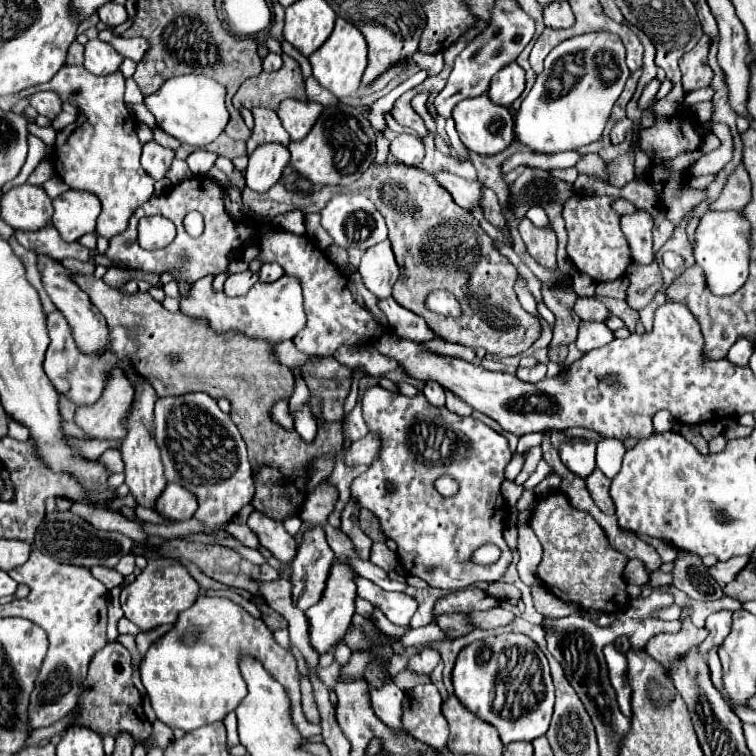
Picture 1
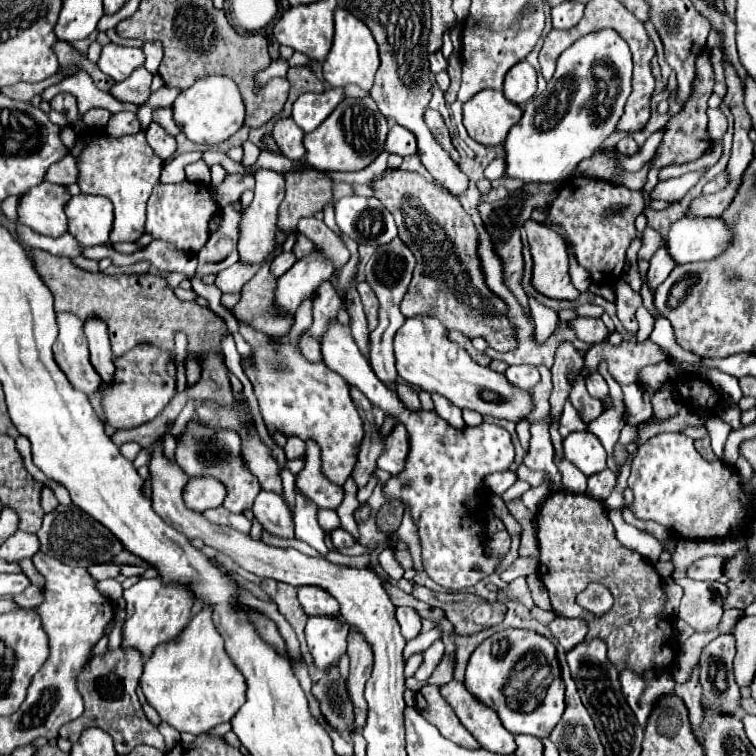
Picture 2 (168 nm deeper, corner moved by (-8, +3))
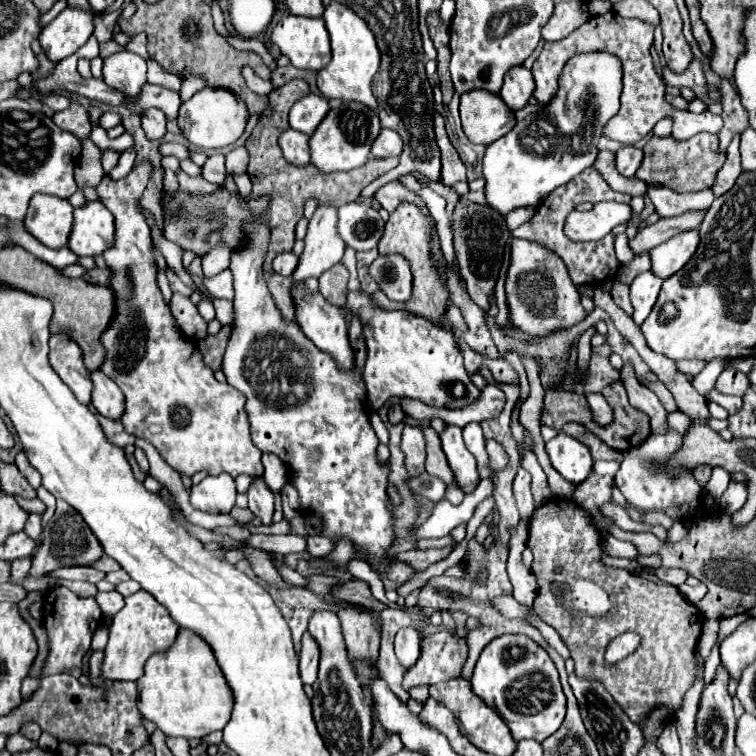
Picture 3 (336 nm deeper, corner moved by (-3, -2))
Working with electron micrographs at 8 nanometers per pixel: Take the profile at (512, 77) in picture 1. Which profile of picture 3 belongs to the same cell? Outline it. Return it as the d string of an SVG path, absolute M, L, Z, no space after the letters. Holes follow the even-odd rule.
M520 65L520 67L512 67L512 71L506 73L504 85L500 89L500 97L512 111L518 111L528 103L532 91L534 91L534 77L526 67Z

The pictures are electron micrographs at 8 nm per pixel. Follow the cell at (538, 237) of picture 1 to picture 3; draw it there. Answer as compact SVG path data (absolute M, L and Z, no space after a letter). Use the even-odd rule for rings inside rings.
M512 239L510 243L506 303L508 321L524 333L538 337L546 337L560 329L570 329L588 315L580 305L580 293L572 283L564 263L552 251L544 251L544 247L524 239Z

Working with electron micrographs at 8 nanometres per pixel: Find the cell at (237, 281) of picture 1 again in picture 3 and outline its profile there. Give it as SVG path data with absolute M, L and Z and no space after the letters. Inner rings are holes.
M226 269L220 275L212 277L212 279L204 279L204 285L208 287L208 291L212 293L212 297L218 299L234 299L234 285L232 285L232 271Z

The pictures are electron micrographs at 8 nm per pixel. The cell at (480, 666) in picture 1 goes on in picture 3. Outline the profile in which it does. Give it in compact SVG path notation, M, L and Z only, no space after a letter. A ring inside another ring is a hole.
M502 635L484 647L472 675L472 691L500 713L516 741L544 741L558 731L566 715L558 671L548 653L526 635Z

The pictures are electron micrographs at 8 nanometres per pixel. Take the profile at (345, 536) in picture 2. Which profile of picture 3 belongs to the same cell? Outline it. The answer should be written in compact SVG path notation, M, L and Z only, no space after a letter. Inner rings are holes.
M308 536L307 551L313 557L324 557L334 548L334 542L324 536Z

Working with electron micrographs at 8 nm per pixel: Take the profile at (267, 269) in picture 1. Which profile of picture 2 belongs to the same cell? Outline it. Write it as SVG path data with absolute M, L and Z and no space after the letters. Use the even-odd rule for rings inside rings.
M281 252L281 254L271 262L271 274L273 274L275 278L283 276L295 262L297 262L297 258L295 258L293 252Z

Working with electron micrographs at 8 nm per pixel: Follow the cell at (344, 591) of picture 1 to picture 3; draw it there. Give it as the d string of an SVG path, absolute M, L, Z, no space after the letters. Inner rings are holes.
M304 633L302 649L300 649L300 677L302 677L304 685L312 685L316 681L318 661L320 661L318 643L312 639L310 633Z

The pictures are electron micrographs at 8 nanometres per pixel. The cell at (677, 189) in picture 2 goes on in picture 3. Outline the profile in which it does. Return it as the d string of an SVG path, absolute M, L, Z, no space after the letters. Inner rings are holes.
M596 203L592 211L572 211L564 225L564 233L570 241L598 241L612 231L612 227L626 223L632 215L626 203Z

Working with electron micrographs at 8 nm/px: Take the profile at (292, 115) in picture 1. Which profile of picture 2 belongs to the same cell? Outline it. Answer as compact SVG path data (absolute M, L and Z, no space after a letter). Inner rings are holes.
M333 88L333 90L327 90L323 94L313 94L313 92L301 94L293 102L291 118L295 120L295 124L303 132L311 132L335 110L335 106L343 98L345 98L345 90L343 88Z

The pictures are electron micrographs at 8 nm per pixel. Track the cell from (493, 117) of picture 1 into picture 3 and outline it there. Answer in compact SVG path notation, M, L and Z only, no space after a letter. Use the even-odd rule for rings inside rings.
M472 89L460 95L462 129L472 143L490 145L506 135L514 125L514 113L498 93Z

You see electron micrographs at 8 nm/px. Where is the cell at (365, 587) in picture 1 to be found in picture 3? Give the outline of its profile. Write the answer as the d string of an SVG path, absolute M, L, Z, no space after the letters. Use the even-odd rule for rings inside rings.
M400 629L396 635L396 657L404 669L410 669L420 657L420 639L414 629Z

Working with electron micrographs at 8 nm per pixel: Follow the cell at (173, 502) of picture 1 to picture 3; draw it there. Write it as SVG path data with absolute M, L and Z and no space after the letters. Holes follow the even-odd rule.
M208 475L190 489L190 503L206 513L230 513L236 503L236 485L230 475Z

